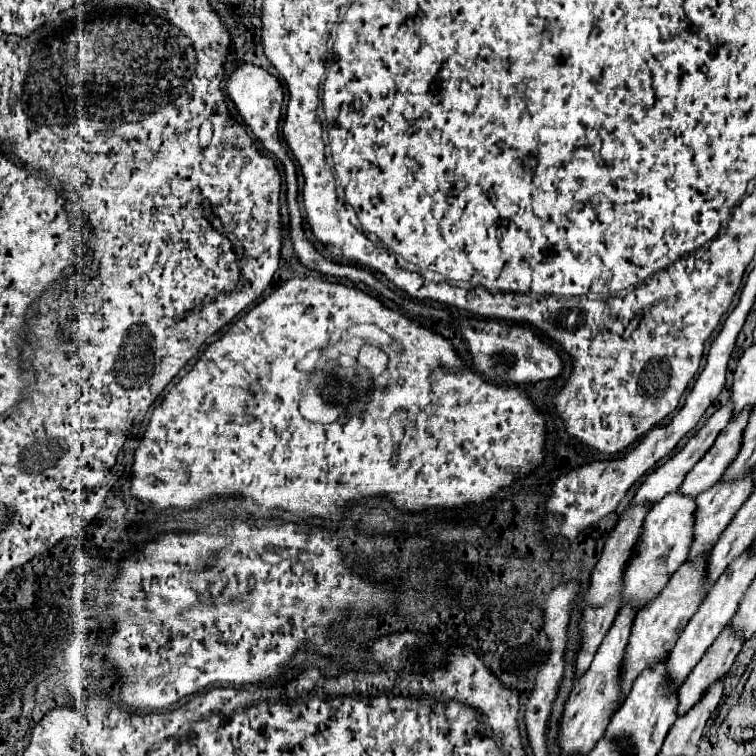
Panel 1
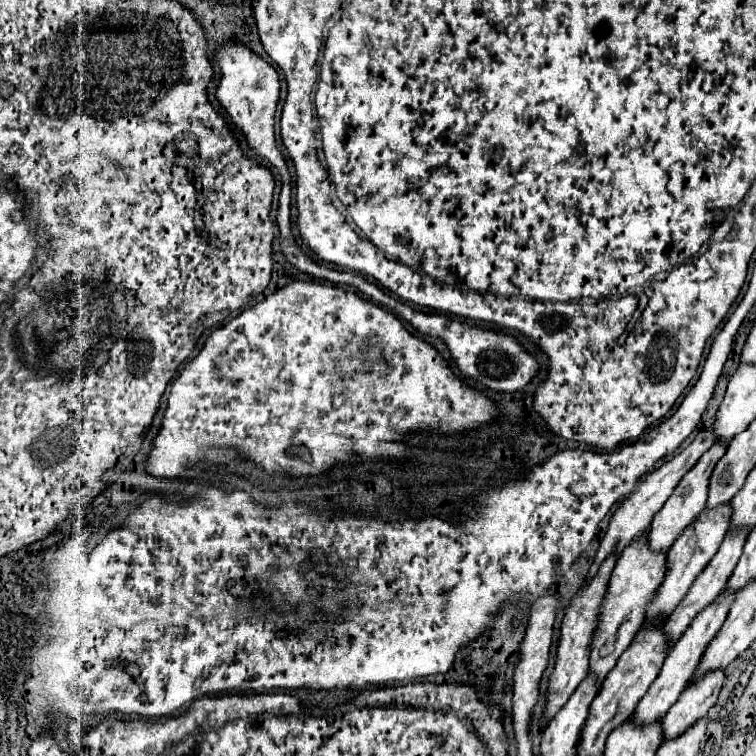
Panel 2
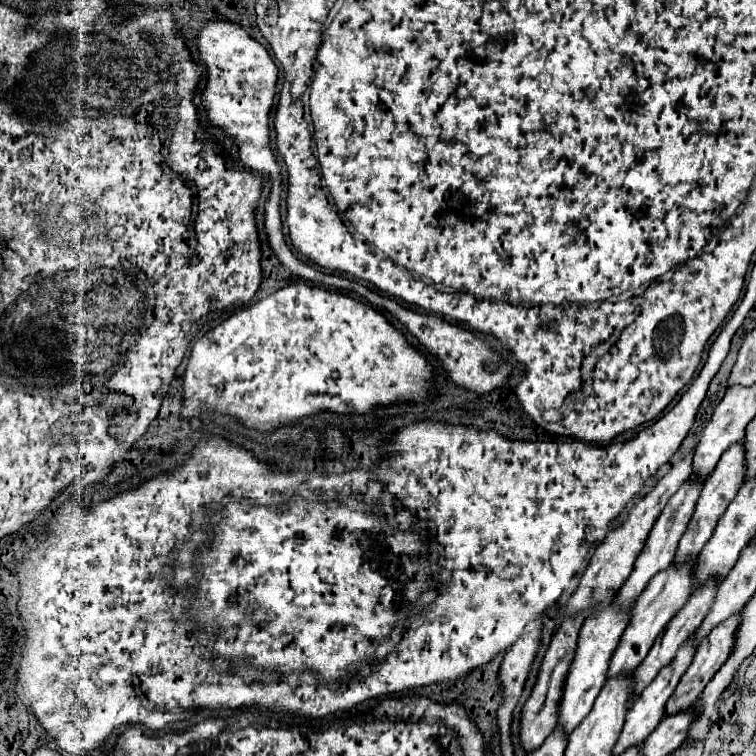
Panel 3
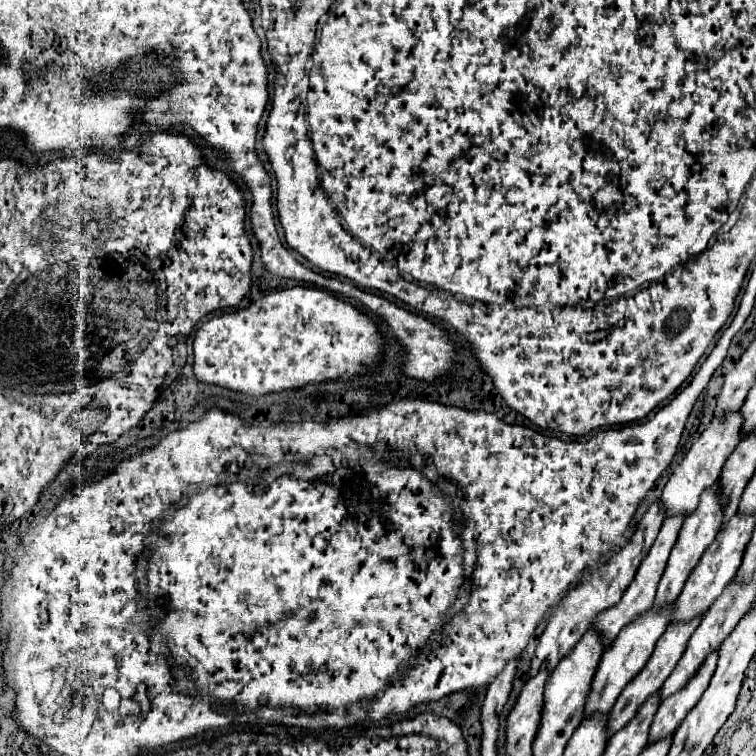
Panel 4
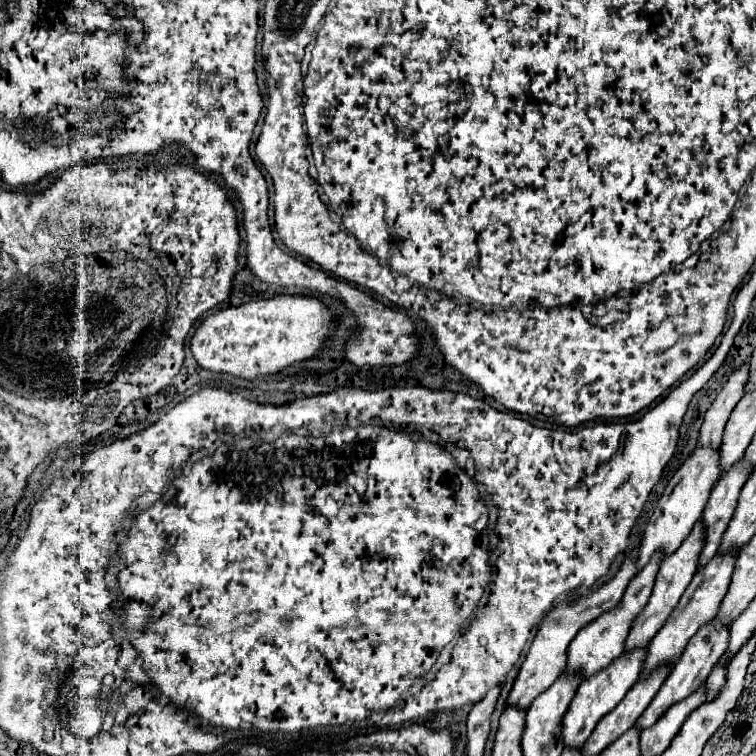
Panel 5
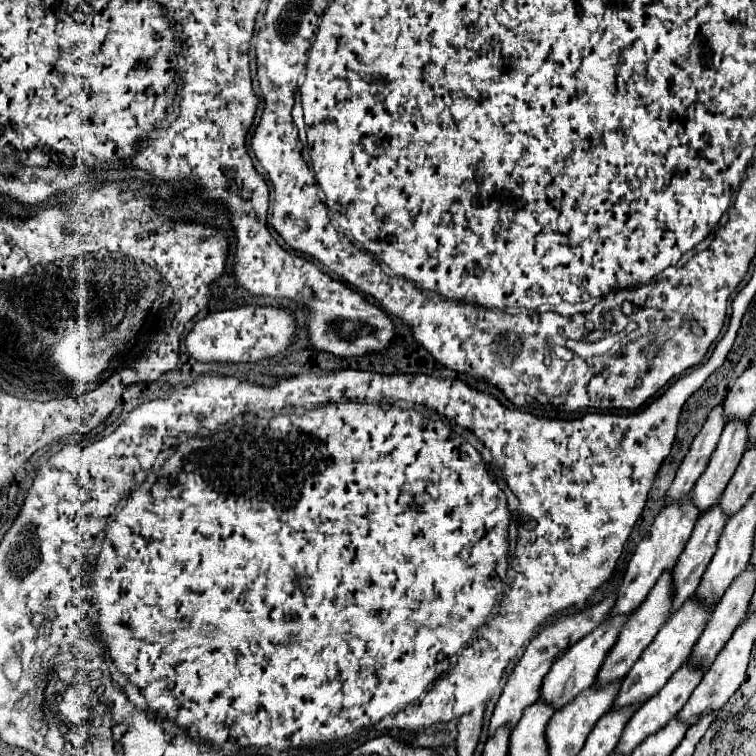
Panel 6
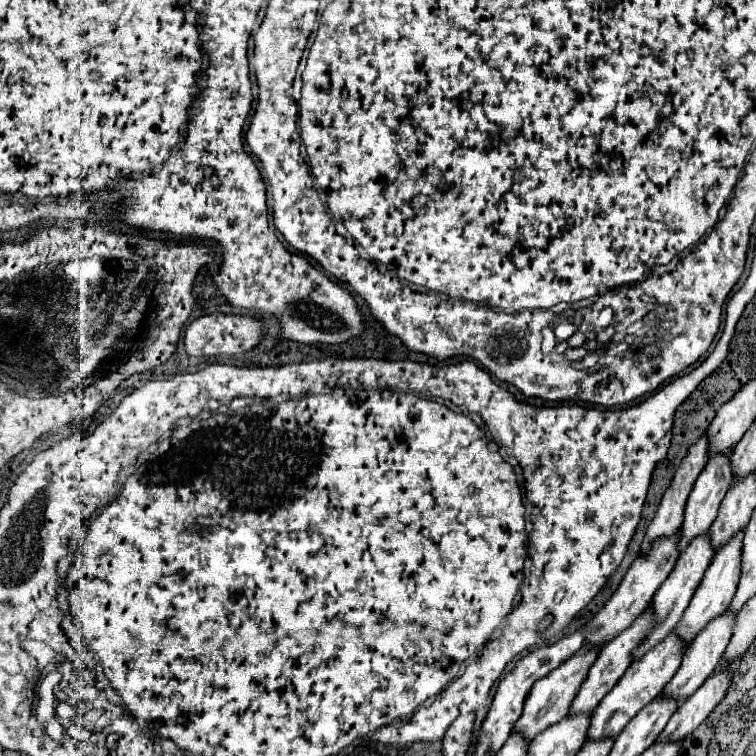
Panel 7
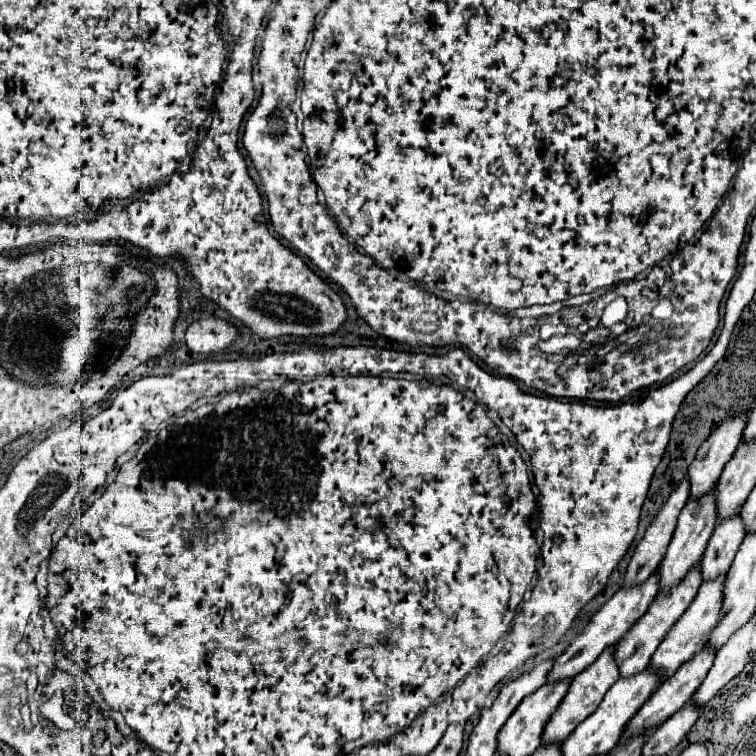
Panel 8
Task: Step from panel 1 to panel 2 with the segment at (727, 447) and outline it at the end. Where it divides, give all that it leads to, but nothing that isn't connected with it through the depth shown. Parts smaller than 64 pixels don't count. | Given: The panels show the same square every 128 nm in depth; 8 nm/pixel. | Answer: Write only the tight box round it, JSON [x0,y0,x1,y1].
[648,444,726,552]

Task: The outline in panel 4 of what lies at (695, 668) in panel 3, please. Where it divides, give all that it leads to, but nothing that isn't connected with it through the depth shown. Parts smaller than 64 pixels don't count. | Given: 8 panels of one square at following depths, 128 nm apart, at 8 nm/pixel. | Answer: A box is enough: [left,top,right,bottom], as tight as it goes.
[648,652,718,744]

